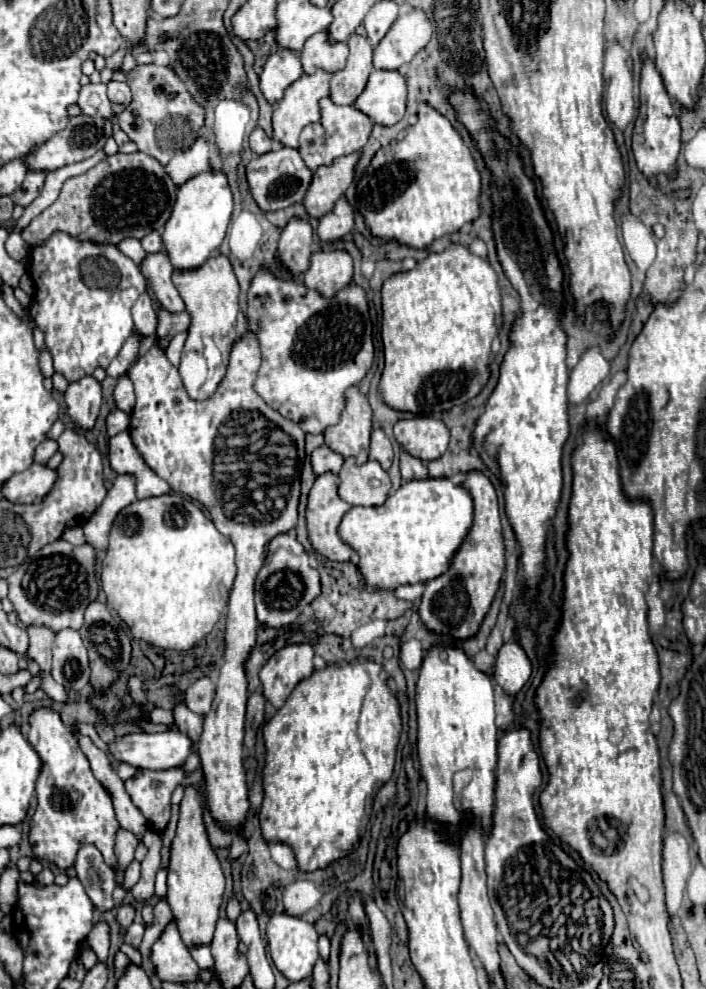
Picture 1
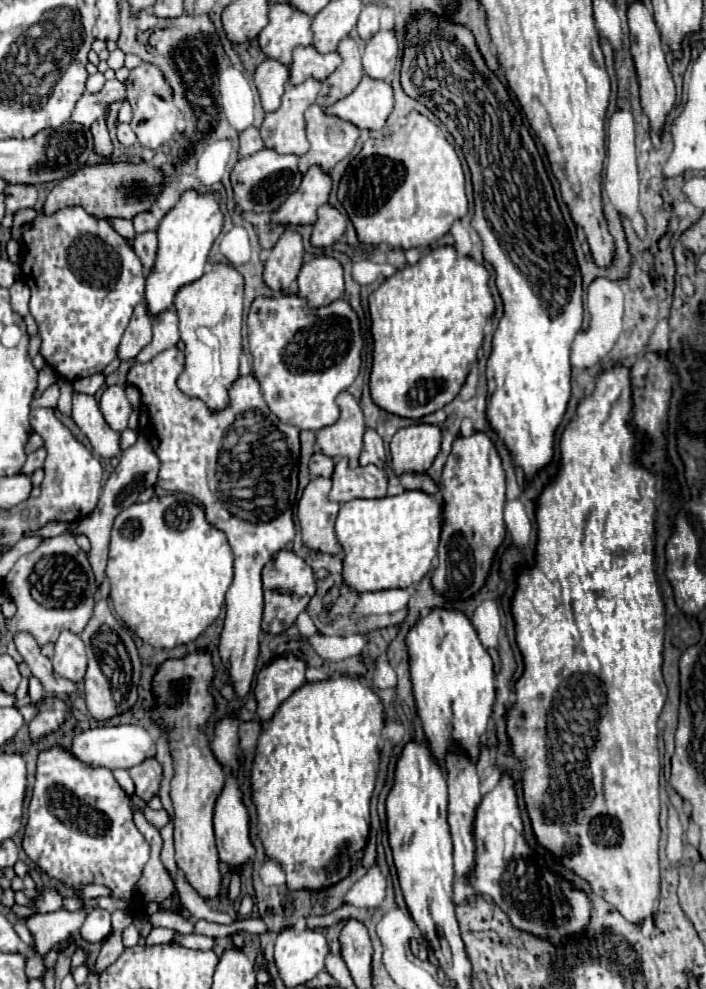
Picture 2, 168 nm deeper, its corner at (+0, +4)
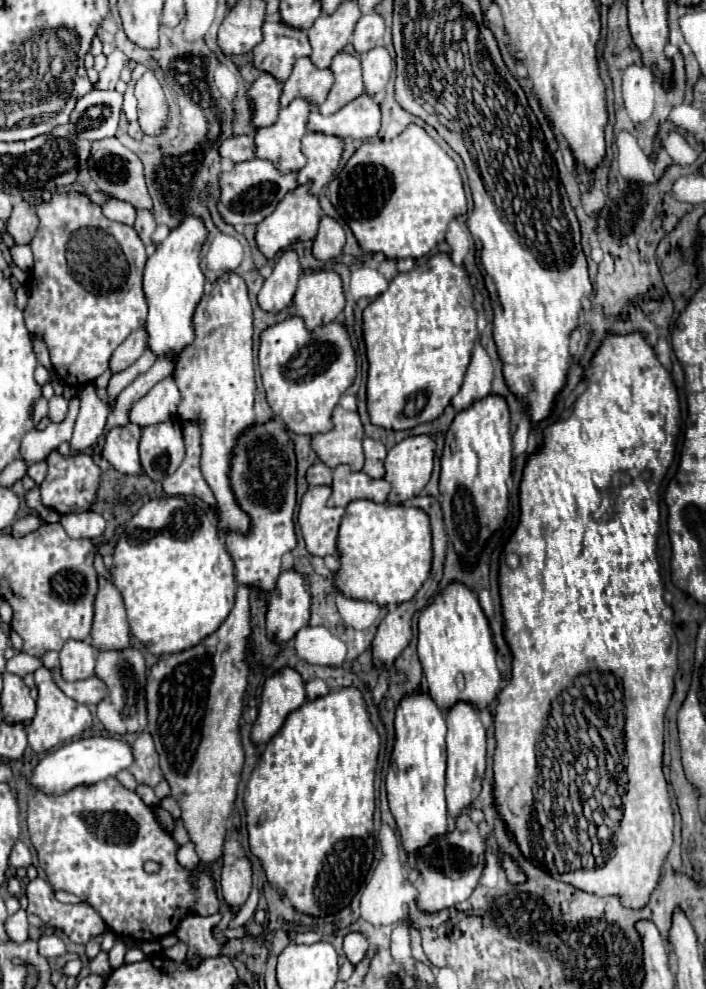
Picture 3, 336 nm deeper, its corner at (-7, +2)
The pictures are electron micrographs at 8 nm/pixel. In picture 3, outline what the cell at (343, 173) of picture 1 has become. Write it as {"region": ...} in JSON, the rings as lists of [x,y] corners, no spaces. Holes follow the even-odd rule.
{"region":[[[310,184],[298,186],[296,190],[286,194],[284,202],[280,202],[280,206],[276,206],[276,210],[268,218],[264,218],[264,222],[258,224],[256,244],[258,244],[260,252],[266,258],[272,258],[278,250],[288,248],[296,240],[312,240],[316,236],[316,232],[318,232],[320,216],[322,216],[320,200],[318,200],[318,196],[310,194]]]}

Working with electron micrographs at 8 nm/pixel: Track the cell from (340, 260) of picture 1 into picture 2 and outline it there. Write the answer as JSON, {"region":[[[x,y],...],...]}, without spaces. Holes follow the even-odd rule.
{"region":[[[313,258],[303,264],[297,284],[297,294],[307,300],[309,308],[321,308],[343,296],[343,268],[335,258]]]}

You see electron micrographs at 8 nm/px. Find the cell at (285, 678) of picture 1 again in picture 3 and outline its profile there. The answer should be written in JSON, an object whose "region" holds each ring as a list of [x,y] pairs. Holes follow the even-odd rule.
{"region":[[[282,668],[264,682],[262,704],[252,728],[254,744],[268,742],[284,724],[284,718],[306,702],[304,680],[294,668]]]}

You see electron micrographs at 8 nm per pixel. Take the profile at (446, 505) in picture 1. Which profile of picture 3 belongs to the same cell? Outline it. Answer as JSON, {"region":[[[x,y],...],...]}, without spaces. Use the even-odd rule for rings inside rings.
{"region":[[[354,500],[346,506],[340,524],[338,550],[342,566],[336,572],[336,582],[346,598],[368,600],[380,606],[408,602],[428,580],[432,568],[430,518],[420,508]]]}

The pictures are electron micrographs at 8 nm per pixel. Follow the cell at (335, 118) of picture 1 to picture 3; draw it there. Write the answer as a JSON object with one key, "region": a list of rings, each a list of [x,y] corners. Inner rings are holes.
{"region":[[[308,132],[302,138],[304,154],[308,158],[306,166],[298,172],[298,184],[312,180],[312,194],[318,194],[324,184],[332,180],[334,170],[340,164],[346,140],[340,136],[328,136],[320,132]]]}

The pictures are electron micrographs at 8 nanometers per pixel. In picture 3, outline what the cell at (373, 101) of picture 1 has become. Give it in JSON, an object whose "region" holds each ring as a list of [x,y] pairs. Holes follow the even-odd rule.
{"region":[[[362,94],[338,112],[322,116],[318,110],[310,114],[308,130],[322,134],[336,134],[342,138],[374,138],[380,130],[382,110],[370,94]]]}

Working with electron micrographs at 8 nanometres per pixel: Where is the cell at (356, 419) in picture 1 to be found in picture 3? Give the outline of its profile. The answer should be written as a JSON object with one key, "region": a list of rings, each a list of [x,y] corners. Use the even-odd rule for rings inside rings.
{"region":[[[342,406],[334,408],[332,414],[334,428],[326,434],[316,434],[312,438],[312,448],[318,458],[336,468],[338,464],[348,464],[352,470],[362,470],[364,466],[364,426],[360,422],[358,412],[344,410]]]}

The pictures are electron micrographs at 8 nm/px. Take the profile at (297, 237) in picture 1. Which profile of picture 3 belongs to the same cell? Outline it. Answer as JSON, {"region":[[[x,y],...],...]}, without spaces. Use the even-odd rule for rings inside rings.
{"region":[[[286,250],[274,264],[270,278],[264,280],[264,286],[258,294],[260,308],[268,312],[280,312],[282,308],[286,308],[294,298],[300,274],[302,266],[298,254],[294,250]]]}

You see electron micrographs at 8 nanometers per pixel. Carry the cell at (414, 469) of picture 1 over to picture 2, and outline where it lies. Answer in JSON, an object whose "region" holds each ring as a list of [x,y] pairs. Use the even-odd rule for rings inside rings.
{"region":[[[403,474],[401,476],[401,486],[405,490],[421,490],[429,496],[437,496],[437,492],[439,492],[437,484],[427,474]]]}

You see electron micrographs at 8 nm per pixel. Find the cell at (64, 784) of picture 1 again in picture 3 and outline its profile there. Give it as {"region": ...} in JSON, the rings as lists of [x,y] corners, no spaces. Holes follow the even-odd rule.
{"region":[[[106,778],[96,784],[76,786],[60,796],[46,794],[38,790],[34,798],[28,802],[28,830],[32,846],[36,848],[38,862],[44,868],[48,882],[54,890],[64,890],[82,898],[82,902],[90,904],[106,922],[106,926],[118,934],[134,940],[160,940],[162,936],[176,932],[180,920],[190,912],[198,912],[202,916],[214,914],[220,908],[216,898],[216,886],[208,872],[194,872],[198,876],[198,888],[188,884],[190,872],[184,870],[176,862],[176,850],[172,836],[160,830],[156,816],[150,806],[146,806],[136,792],[126,790],[116,778]],[[152,860],[162,866],[162,870],[148,874],[144,864]]]}

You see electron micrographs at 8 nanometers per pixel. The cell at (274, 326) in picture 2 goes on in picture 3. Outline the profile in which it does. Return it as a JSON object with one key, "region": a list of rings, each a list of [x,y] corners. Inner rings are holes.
{"region":[[[288,316],[260,332],[258,360],[266,400],[290,432],[314,436],[332,430],[332,410],[356,378],[356,352],[342,322],[308,330],[300,316]]]}

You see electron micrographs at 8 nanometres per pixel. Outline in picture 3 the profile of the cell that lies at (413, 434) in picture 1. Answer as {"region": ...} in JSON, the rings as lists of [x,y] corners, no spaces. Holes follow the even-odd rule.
{"region":[[[428,434],[408,436],[398,442],[386,458],[386,480],[392,484],[390,502],[404,502],[418,496],[434,468],[436,442]]]}

